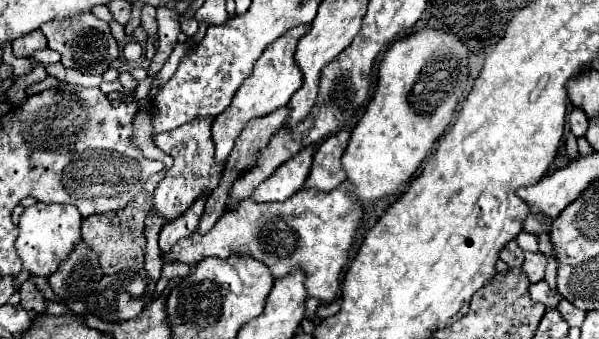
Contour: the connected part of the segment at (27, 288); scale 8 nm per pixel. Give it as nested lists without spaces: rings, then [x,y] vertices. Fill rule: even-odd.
[[[28,279],[22,287],[20,287],[20,307],[26,309],[28,313],[34,313],[36,315],[42,315],[46,305],[44,305],[44,295],[34,287],[34,283]]]

